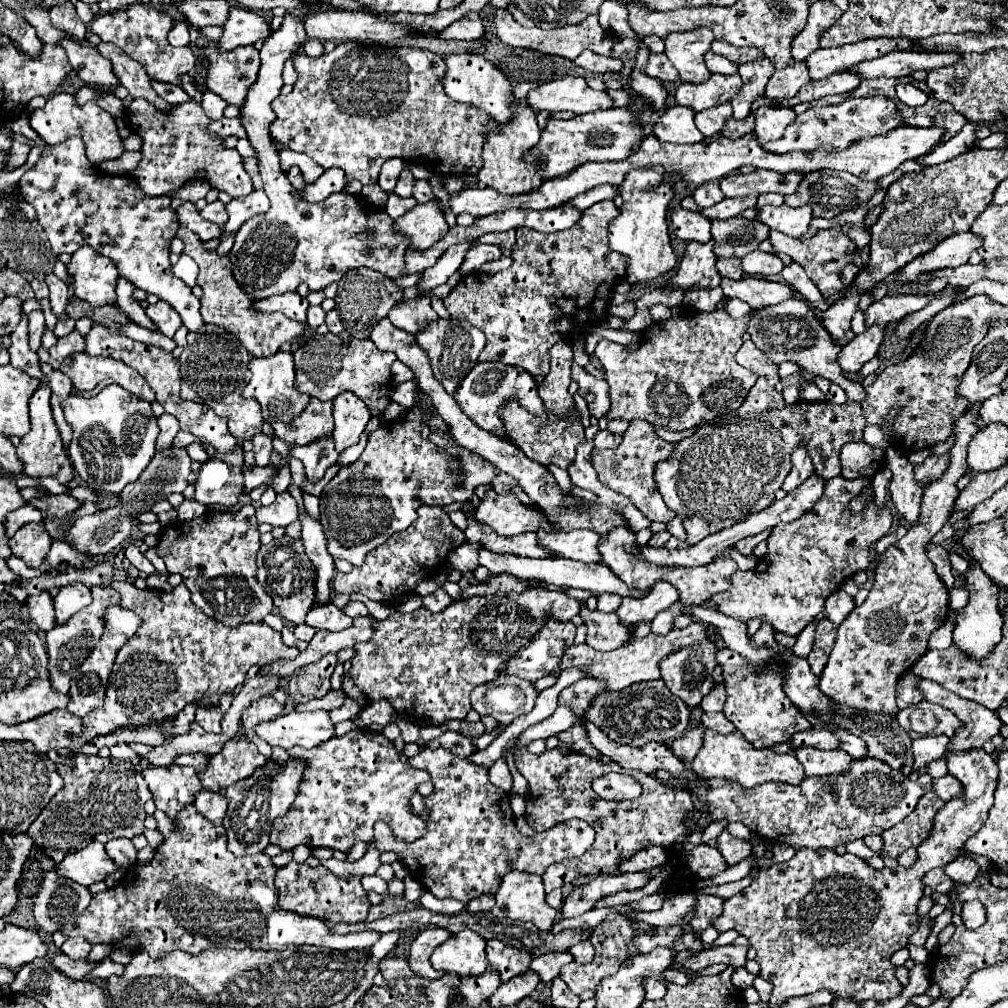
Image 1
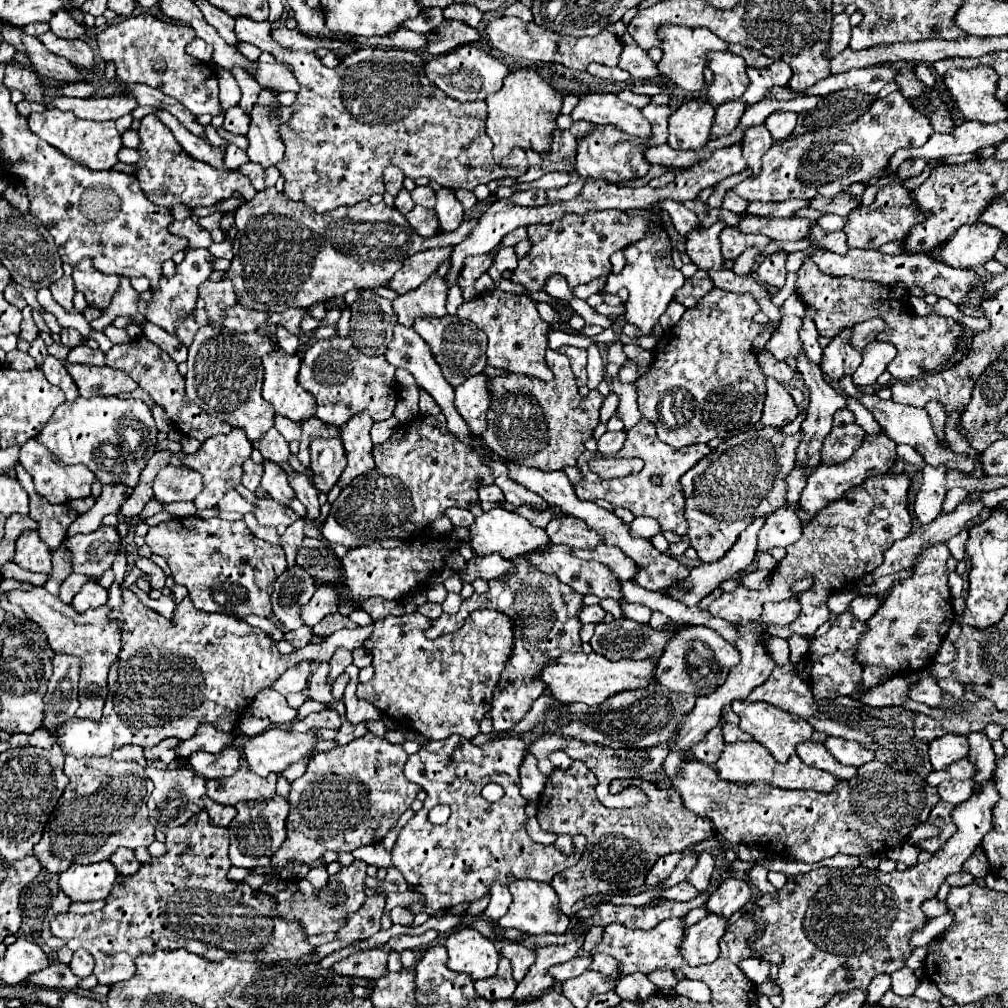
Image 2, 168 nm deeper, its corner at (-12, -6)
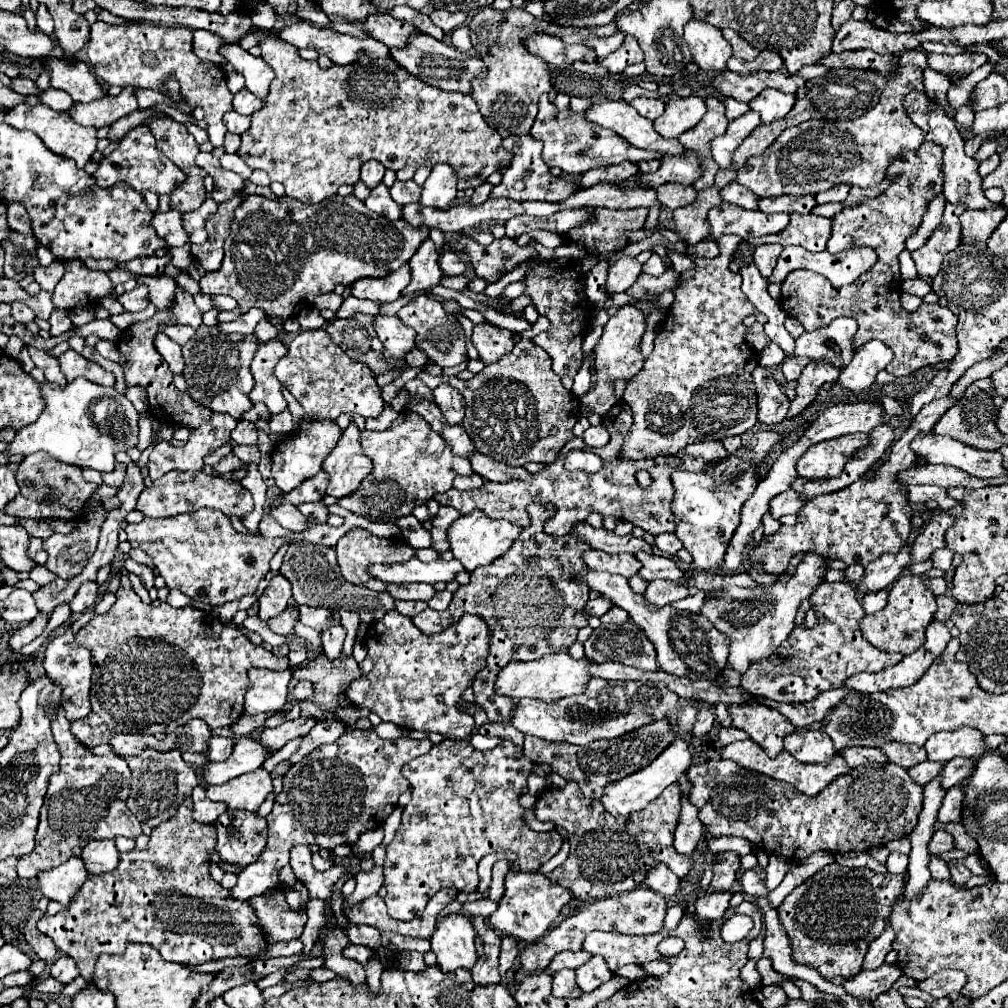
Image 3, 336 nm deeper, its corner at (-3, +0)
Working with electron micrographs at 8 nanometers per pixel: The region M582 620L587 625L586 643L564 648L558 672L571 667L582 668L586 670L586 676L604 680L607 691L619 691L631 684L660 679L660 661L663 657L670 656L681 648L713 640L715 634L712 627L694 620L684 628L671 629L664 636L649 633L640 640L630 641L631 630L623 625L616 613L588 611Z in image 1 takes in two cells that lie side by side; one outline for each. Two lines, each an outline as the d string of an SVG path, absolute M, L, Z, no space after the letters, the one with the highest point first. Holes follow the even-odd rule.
M588 611L582 620L587 625L586 644L596 652L609 652L630 642L631 630L623 625L616 613Z
M694 620L684 628L674 628L664 636L647 634L640 640L626 642L625 645L609 652L596 652L589 644L570 645L564 648L563 657L559 664L558 672L571 667L586 670L586 676L604 680L607 684L607 691L619 691L631 684L660 679L660 661L663 657L670 656L681 648L691 645L699 645L703 641L713 640L715 634L712 627L707 627L705 623Z

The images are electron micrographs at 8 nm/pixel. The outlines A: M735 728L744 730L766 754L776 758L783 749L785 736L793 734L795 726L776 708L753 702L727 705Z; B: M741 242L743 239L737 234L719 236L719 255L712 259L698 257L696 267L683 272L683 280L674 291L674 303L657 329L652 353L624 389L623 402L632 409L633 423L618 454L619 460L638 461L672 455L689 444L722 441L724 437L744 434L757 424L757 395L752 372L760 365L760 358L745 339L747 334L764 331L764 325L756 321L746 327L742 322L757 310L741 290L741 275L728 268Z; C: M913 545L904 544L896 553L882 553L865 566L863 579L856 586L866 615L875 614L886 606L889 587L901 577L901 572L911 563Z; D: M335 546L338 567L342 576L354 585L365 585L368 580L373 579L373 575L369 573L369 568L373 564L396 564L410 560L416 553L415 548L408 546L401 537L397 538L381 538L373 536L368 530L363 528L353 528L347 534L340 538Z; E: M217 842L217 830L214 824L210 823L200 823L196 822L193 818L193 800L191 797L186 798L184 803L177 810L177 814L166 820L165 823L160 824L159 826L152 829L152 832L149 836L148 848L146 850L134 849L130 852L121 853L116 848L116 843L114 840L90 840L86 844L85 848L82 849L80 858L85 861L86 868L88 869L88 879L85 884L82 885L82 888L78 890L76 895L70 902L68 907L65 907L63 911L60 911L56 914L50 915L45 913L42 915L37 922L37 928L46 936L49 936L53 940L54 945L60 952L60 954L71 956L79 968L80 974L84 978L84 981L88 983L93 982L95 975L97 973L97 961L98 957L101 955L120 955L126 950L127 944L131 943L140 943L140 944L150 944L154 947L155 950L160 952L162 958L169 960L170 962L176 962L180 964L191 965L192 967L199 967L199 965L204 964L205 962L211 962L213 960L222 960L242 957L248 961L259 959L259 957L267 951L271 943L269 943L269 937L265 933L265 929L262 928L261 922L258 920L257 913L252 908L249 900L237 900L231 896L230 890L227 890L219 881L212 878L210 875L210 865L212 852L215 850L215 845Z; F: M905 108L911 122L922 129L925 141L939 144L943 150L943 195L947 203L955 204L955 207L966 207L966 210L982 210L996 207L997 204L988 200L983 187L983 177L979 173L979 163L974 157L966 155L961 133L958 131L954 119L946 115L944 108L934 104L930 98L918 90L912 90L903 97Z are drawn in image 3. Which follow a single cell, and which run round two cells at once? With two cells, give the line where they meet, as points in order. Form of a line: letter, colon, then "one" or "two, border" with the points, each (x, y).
A: one
B: one
C: two, border (887, 588), (869, 591), (859, 596)
D: one
E: two, border (120, 852), (114, 869), (103, 873), (89, 874)
F: one

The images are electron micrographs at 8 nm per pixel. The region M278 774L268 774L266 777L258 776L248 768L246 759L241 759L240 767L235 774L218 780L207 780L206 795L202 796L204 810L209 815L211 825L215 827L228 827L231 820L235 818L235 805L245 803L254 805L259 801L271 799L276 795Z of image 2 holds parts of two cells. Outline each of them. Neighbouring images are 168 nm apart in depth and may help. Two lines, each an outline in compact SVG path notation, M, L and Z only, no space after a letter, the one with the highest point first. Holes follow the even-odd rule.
M241 759L235 774L218 780L207 780L206 795L211 801L224 806L235 807L238 803L254 805L276 795L278 774L258 776L248 768L246 759Z
M207 795L202 796L204 810L209 815L211 825L215 827L228 827L231 820L235 818L236 811L232 806L224 806L211 801Z

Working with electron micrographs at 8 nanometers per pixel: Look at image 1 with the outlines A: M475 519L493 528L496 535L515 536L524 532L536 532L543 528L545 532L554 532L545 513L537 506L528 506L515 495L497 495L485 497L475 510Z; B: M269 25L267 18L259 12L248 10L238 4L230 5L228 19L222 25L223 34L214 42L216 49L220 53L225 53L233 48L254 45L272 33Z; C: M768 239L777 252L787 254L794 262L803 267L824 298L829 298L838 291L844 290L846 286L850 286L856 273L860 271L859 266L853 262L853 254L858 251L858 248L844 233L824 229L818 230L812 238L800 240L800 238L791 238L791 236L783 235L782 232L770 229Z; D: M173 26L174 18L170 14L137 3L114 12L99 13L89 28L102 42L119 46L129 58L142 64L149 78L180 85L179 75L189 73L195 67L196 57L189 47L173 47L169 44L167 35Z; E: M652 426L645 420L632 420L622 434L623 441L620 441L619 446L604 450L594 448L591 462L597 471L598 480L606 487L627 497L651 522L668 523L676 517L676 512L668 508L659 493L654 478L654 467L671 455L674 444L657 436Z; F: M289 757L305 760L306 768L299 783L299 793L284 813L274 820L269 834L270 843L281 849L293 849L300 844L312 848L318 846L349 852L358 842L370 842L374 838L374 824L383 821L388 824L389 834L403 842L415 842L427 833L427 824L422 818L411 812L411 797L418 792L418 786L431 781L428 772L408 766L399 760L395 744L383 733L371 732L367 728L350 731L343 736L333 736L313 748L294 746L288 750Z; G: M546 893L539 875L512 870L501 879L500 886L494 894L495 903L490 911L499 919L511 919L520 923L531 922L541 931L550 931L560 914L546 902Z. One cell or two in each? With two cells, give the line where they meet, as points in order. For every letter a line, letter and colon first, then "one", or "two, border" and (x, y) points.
A: one
B: one
C: one
D: one
E: one
F: one
G: one

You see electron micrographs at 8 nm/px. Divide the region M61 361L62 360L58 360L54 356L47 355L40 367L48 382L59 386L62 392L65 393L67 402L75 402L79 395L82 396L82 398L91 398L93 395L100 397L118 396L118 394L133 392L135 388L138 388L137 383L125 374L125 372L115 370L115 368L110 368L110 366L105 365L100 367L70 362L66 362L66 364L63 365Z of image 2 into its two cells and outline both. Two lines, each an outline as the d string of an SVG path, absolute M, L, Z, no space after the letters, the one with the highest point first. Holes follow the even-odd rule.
M47 355L40 366L41 371L43 371L48 382L61 388L62 392L65 393L67 402L75 402L80 395L77 385L61 361L54 356Z
M66 362L64 365L67 372L82 398L94 396L118 396L118 394L133 392L137 383L133 381L125 372L115 370L110 366L91 366L88 364L78 364Z

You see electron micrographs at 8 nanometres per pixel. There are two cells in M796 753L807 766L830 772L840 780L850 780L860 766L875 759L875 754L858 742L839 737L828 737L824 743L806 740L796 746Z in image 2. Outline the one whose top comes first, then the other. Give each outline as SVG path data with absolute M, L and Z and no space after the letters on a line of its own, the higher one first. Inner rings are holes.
M828 737L824 741L824 745L838 762L854 768L860 768L860 766L875 759L875 754L871 753L871 750L867 750L867 748L855 741L844 740L839 737Z
M806 740L806 742L799 743L796 746L796 753L797 757L807 766L830 772L840 780L850 780L857 774L858 768L838 762L823 742Z

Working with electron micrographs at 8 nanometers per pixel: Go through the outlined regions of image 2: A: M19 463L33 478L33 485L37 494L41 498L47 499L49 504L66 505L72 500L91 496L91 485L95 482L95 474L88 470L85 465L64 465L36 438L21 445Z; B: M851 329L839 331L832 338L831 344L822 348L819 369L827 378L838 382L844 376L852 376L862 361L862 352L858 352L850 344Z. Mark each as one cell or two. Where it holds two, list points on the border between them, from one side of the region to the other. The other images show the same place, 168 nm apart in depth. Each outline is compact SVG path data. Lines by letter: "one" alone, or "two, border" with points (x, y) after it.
A: one
B: one

